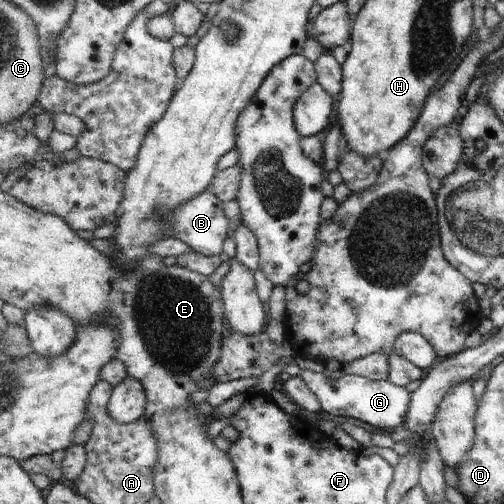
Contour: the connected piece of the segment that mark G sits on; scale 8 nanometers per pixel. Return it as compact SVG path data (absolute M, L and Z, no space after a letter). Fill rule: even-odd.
M303 370L299 377L305 385L318 397L322 410L333 415L354 418L369 424L378 430L398 430L406 424L412 393L407 388L399 387L390 381L373 381L358 375L343 375L331 380L325 374Z

